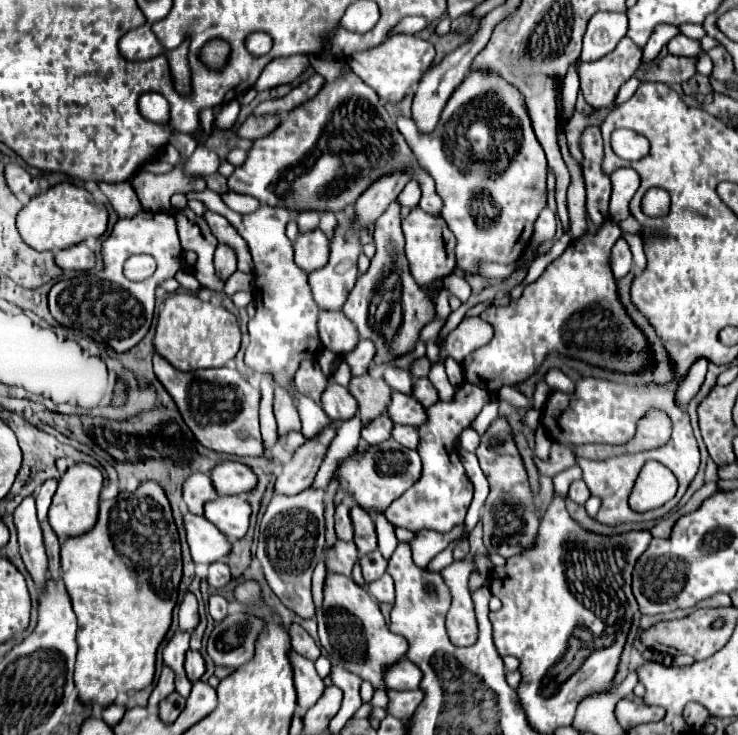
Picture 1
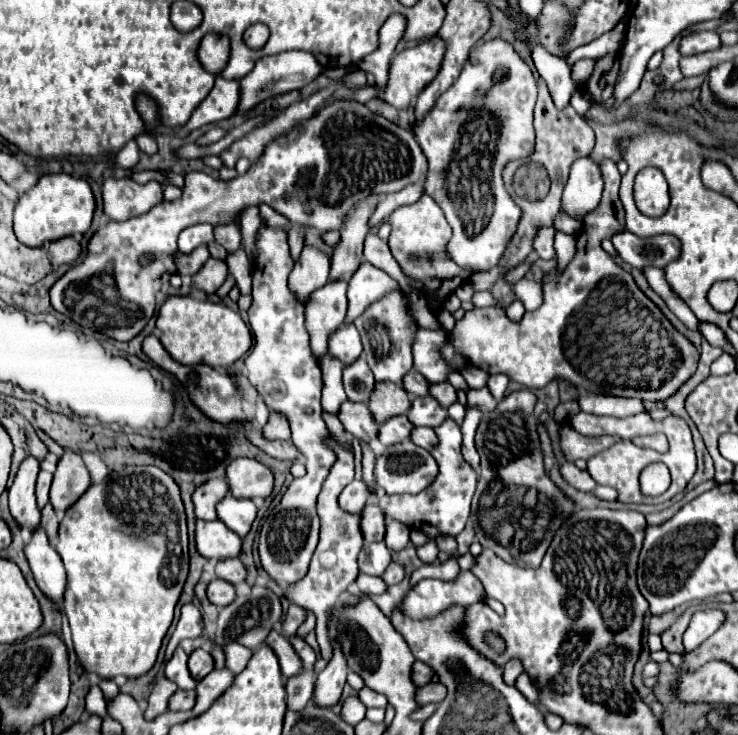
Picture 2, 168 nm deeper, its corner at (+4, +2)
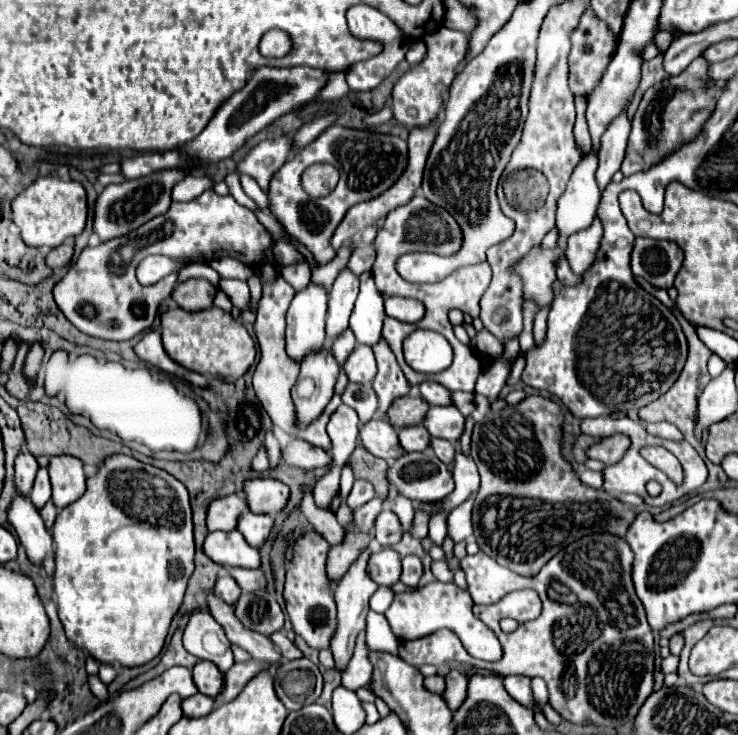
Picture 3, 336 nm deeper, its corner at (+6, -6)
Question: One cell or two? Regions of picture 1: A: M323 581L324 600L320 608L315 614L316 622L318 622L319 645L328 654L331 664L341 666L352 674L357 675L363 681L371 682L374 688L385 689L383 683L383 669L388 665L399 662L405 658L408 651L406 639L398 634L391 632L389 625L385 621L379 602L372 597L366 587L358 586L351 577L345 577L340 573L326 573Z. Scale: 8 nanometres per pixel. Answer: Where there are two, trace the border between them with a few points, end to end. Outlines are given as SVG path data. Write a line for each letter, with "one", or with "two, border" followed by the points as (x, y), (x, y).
A: one

